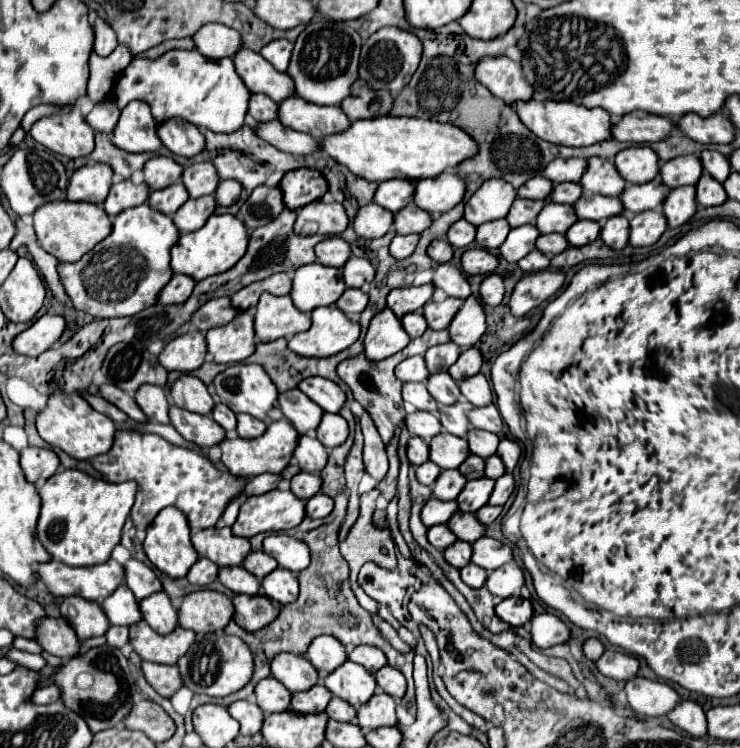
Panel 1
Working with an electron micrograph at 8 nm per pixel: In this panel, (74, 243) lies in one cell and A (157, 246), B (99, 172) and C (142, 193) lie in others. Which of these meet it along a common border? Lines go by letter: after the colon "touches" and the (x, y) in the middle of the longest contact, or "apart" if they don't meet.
A: touches (93, 248)
B: touches (83, 201)
C: touches (106, 211)

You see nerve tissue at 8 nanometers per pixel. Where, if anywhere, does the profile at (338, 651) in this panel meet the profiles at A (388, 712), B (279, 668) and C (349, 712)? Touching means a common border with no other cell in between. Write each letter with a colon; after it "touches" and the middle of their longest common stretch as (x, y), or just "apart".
A: apart
B: touches (311, 663)
C: apart

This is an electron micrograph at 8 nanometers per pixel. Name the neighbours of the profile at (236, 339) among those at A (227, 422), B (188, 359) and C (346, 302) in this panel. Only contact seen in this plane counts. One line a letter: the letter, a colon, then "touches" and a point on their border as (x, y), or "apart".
A: apart
B: touches (206, 346)
C: apart

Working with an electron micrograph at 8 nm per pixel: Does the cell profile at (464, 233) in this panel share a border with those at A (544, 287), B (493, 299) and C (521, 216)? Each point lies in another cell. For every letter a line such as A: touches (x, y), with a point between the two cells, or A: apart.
A: apart
B: apart
C: apart

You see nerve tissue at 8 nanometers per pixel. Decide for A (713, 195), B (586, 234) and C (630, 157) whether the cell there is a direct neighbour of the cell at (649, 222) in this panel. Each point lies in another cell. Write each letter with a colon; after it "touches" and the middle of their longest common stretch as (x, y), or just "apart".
A: apart
B: apart
C: apart

